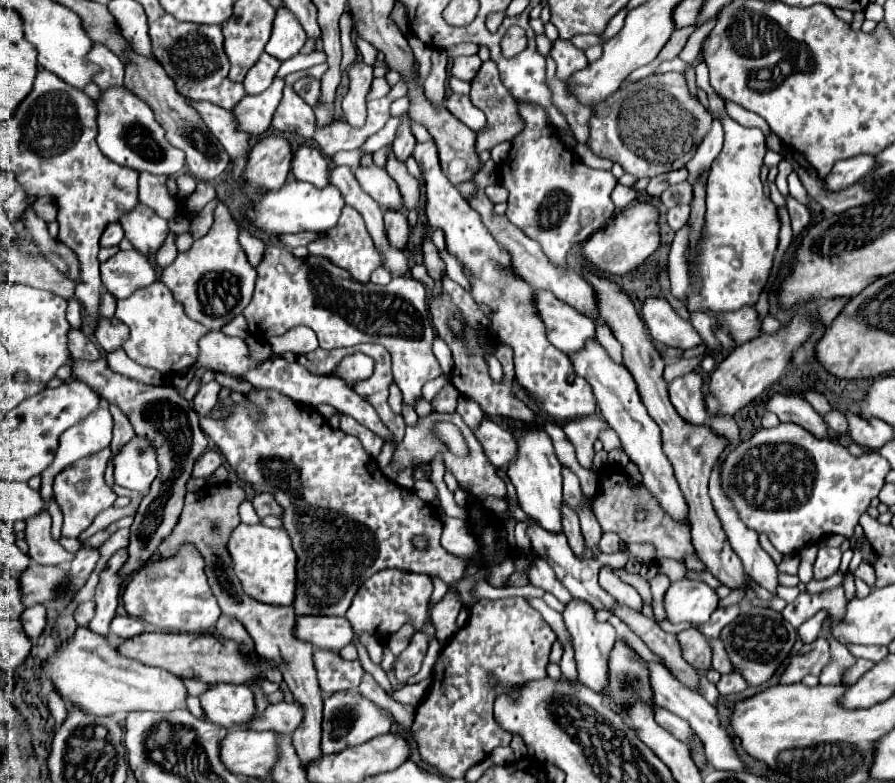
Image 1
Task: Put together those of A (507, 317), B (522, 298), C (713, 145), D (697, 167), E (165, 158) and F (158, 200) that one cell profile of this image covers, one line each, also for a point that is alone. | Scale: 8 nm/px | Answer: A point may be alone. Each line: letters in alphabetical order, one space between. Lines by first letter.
A B
C D
E
F

